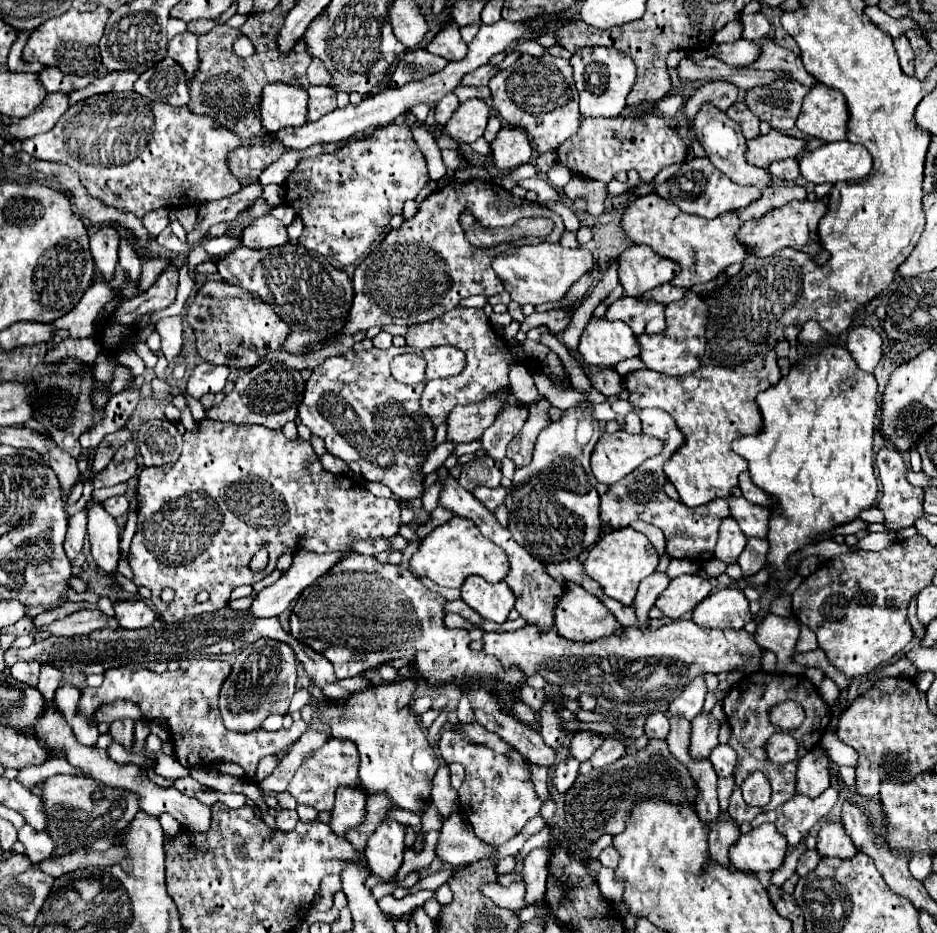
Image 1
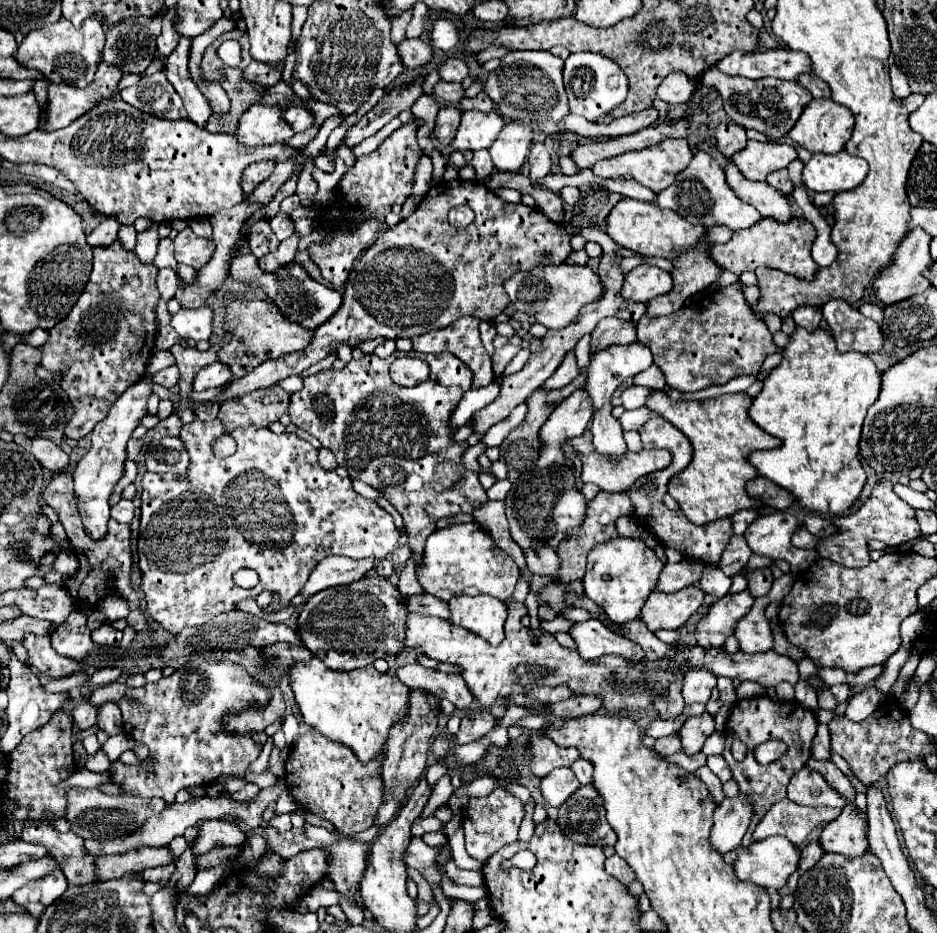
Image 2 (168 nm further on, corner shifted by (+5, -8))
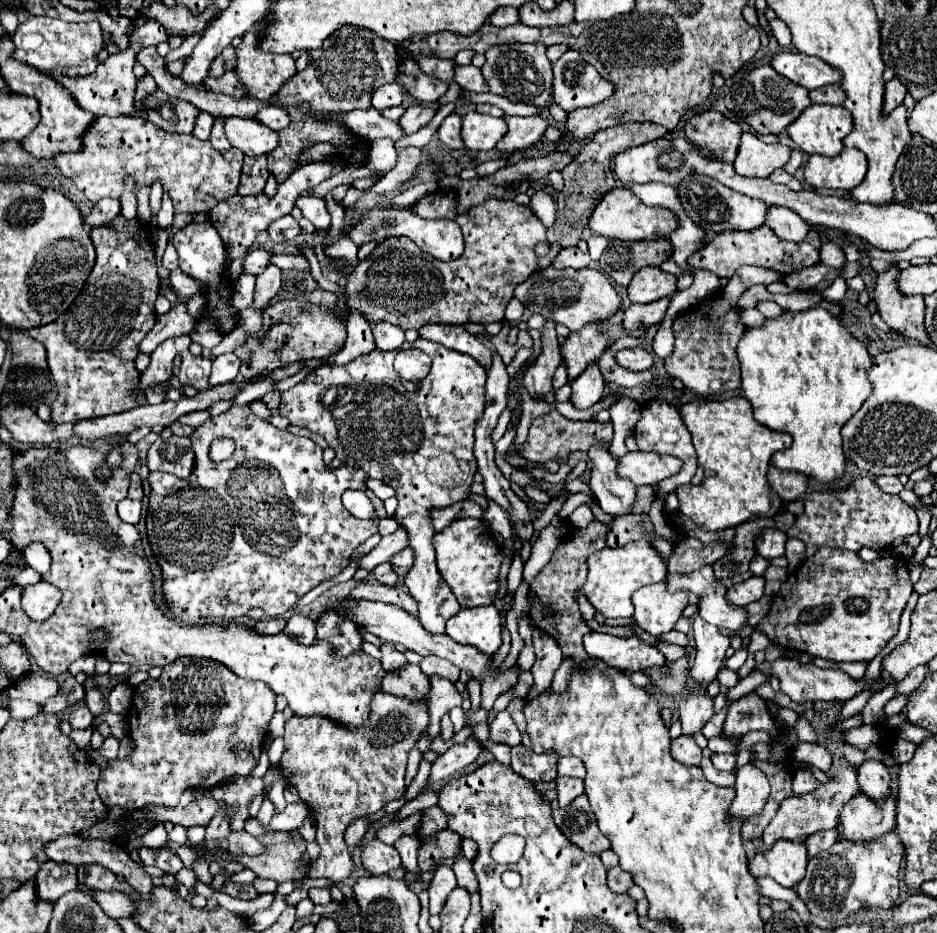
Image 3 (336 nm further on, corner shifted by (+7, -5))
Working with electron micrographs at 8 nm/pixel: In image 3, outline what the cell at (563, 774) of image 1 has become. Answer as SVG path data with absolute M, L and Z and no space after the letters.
M557 777L555 783L557 783L555 789L557 789L559 807L569 805L577 795L583 793L583 781L581 779L575 779L575 777Z

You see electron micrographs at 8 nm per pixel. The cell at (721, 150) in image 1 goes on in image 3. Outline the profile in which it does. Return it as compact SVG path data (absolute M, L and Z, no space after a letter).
M769 205L765 213L765 225L771 227L785 241L803 241L807 231L811 229L801 217L797 217L791 209Z

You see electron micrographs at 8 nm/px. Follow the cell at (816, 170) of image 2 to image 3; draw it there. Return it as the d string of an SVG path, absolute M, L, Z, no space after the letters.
M843 149L835 157L811 155L805 165L805 181L811 187L853 189L867 173L867 157L859 149Z

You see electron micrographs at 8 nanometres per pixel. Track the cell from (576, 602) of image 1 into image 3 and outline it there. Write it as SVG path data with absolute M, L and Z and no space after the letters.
M589 631L583 637L589 657L605 661L619 671L643 671L653 665L665 665L665 657L639 637L615 637L599 631Z

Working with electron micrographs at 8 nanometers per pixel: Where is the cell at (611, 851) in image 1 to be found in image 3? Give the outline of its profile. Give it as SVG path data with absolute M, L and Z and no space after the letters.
M617 865L617 867L611 867L611 869L609 869L607 883L609 883L609 887L611 887L615 893L627 893L627 891L633 887L633 877Z

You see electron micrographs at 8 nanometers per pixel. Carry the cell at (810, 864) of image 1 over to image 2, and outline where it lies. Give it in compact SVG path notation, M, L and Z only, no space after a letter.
M815 840L815 842L809 842L803 850L801 850L801 862L799 862L799 868L801 870L809 870L811 866L817 864L817 860L823 856L823 846Z

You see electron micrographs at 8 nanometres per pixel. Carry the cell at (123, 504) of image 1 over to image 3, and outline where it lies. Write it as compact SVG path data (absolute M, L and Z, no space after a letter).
M123 499L119 505L119 517L125 521L125 523L131 523L131 525L137 525L139 519L141 519L141 501L131 501L131 499Z

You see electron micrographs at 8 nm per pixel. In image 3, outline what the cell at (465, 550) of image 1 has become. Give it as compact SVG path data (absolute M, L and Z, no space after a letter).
M455 519L449 527L445 527L443 531L435 533L433 537L433 547L437 553L437 569L441 573L441 577L445 579L445 583L449 585L451 593L455 595L455 599L459 601L461 607L479 607L479 605L491 605L497 599L499 593L499 569L505 561L505 553L503 547L495 543L495 537L489 529L489 525L483 519Z

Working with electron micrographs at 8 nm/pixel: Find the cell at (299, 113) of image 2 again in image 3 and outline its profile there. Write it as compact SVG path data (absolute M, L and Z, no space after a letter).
M275 105L261 109L261 113L257 113L255 119L259 119L263 125L267 125L269 129L275 129L275 131L281 131L289 125L287 111L283 107L275 107Z

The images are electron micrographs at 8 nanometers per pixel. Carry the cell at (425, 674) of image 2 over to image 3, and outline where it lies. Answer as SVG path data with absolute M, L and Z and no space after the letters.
M383 645L383 647L381 647L381 653L383 653L383 657L381 657L381 665L383 665L385 671L395 671L397 667L407 665L405 655L399 653L393 645Z

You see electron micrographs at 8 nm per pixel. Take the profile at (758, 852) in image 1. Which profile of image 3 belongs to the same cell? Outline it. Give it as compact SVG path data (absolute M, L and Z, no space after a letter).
M777 839L771 849L755 853L749 859L749 873L759 877L771 877L783 887L795 887L805 877L807 851L803 843Z

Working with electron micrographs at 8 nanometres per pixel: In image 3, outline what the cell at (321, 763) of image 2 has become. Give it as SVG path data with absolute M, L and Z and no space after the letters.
M383 691L373 699L373 713L357 733L349 733L349 729L341 729L321 717L293 715L285 723L285 753L279 761L281 775L309 805L317 827L317 845L321 847L319 857L307 869L311 879L323 877L339 883L353 873L355 863L344 841L345 829L355 819L377 813L405 793L407 753L427 725L427 705L409 705L409 701L397 701L397 697L389 697Z

